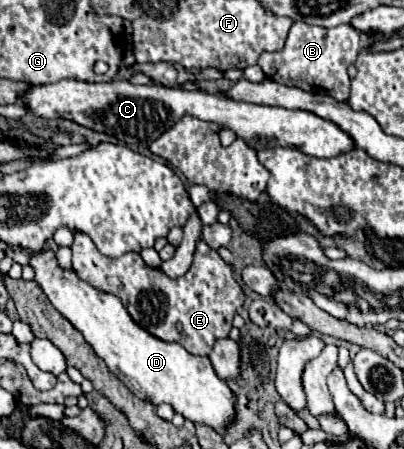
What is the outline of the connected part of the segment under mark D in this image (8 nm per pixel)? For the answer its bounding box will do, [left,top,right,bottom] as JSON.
[30,250,236,432]

